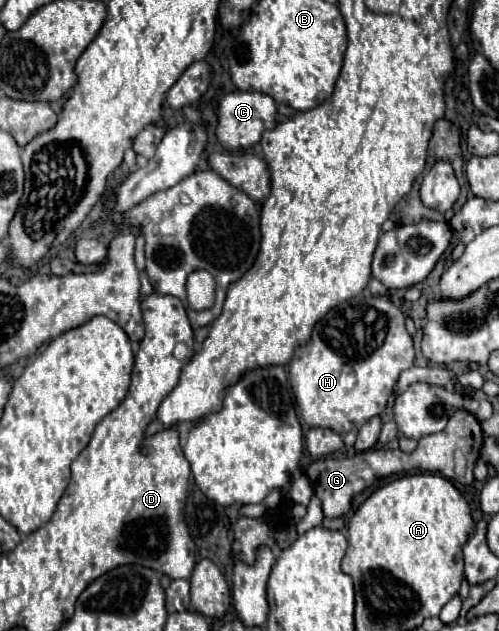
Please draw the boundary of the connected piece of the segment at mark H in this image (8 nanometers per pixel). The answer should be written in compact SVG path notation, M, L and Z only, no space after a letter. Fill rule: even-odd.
M365 291L331 309L315 323L311 339L295 347L295 355L289 363L289 381L301 417L309 427L327 427L339 435L345 435L357 431L363 423L385 409L387 397L397 385L401 371L409 369L413 361L413 339L405 329L405 315L401 309L395 307L387 297L377 297Z

